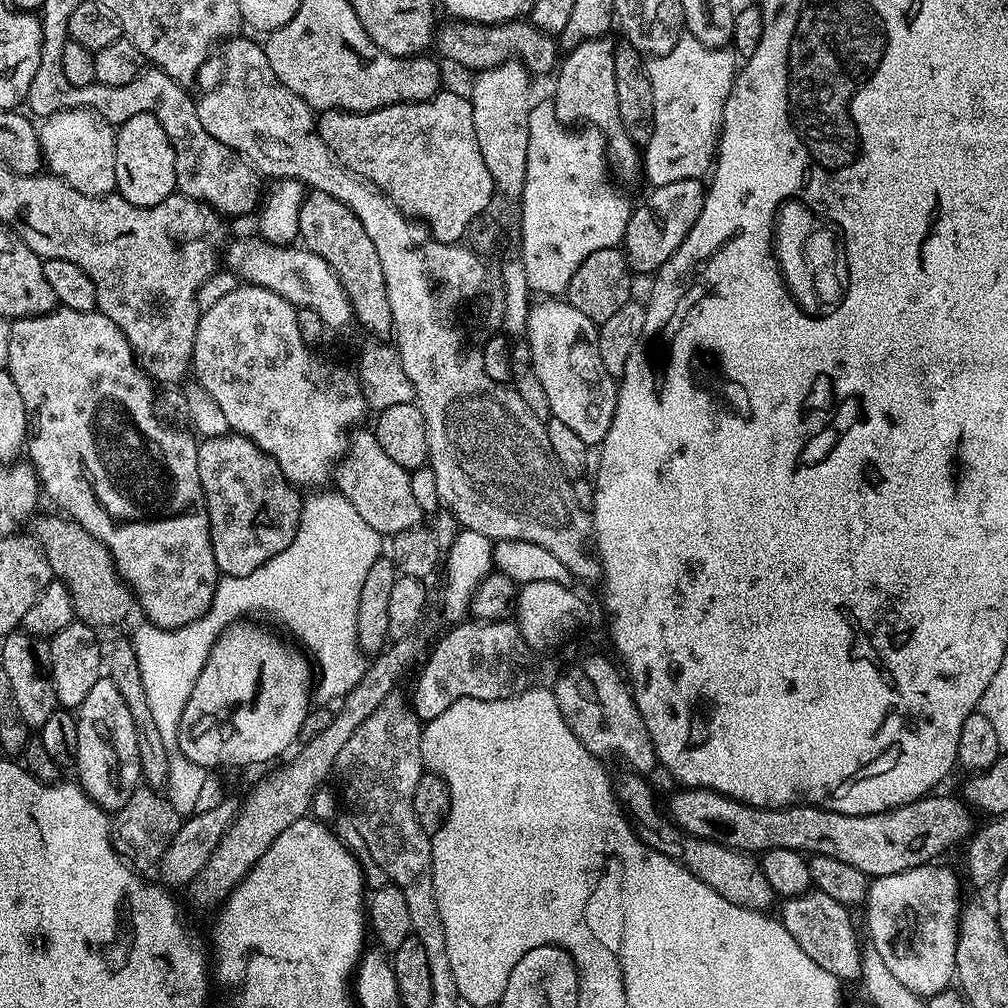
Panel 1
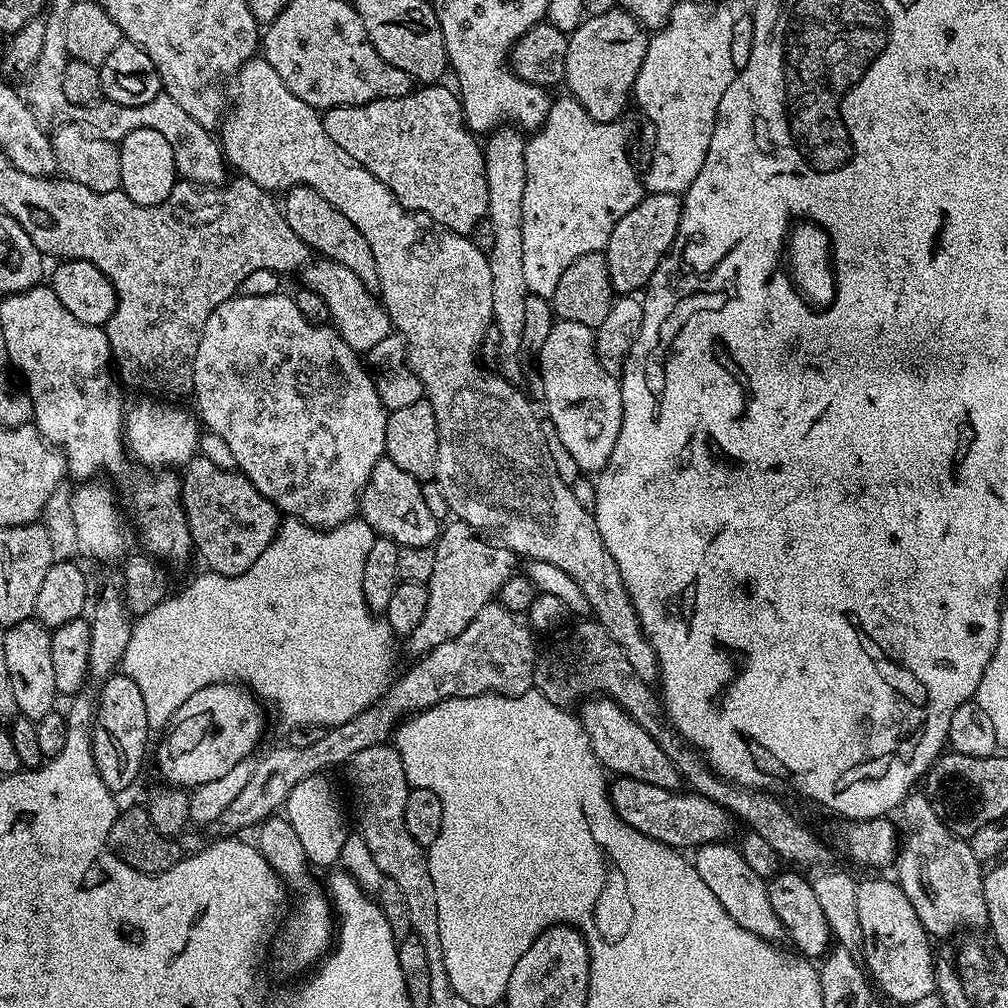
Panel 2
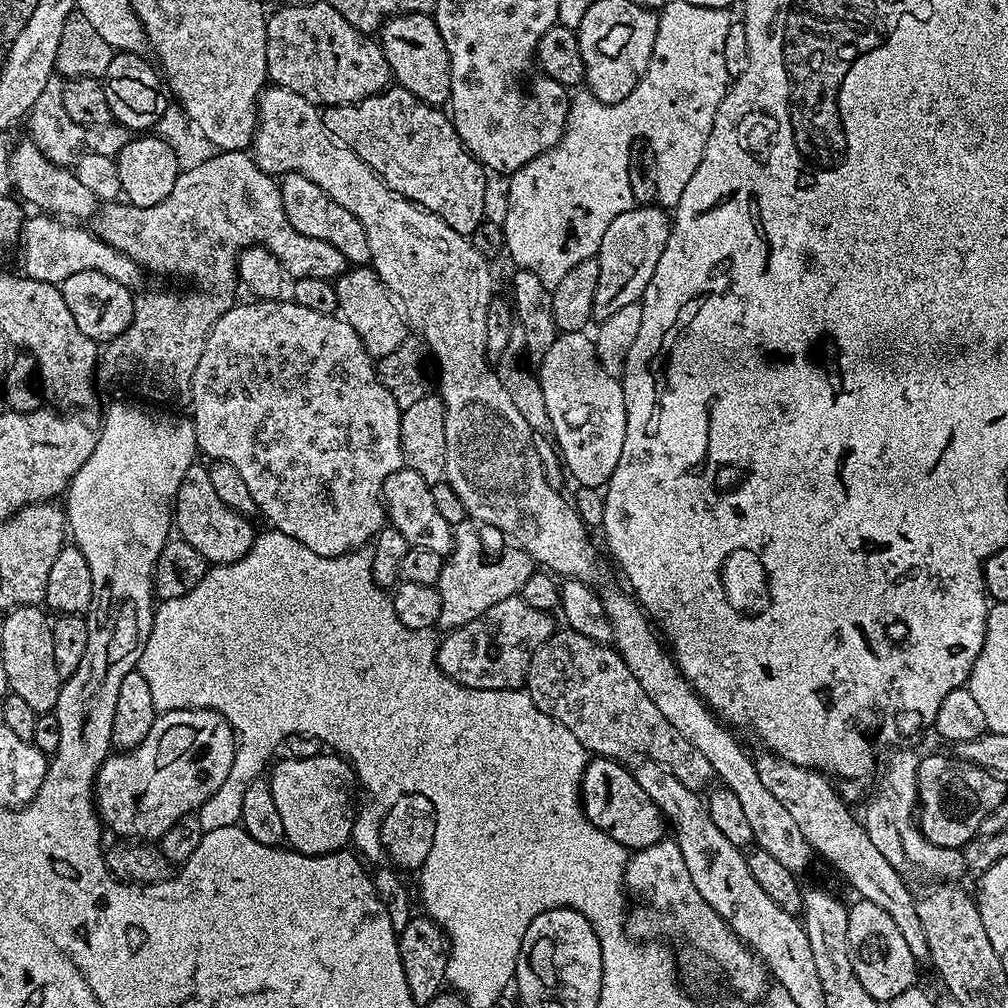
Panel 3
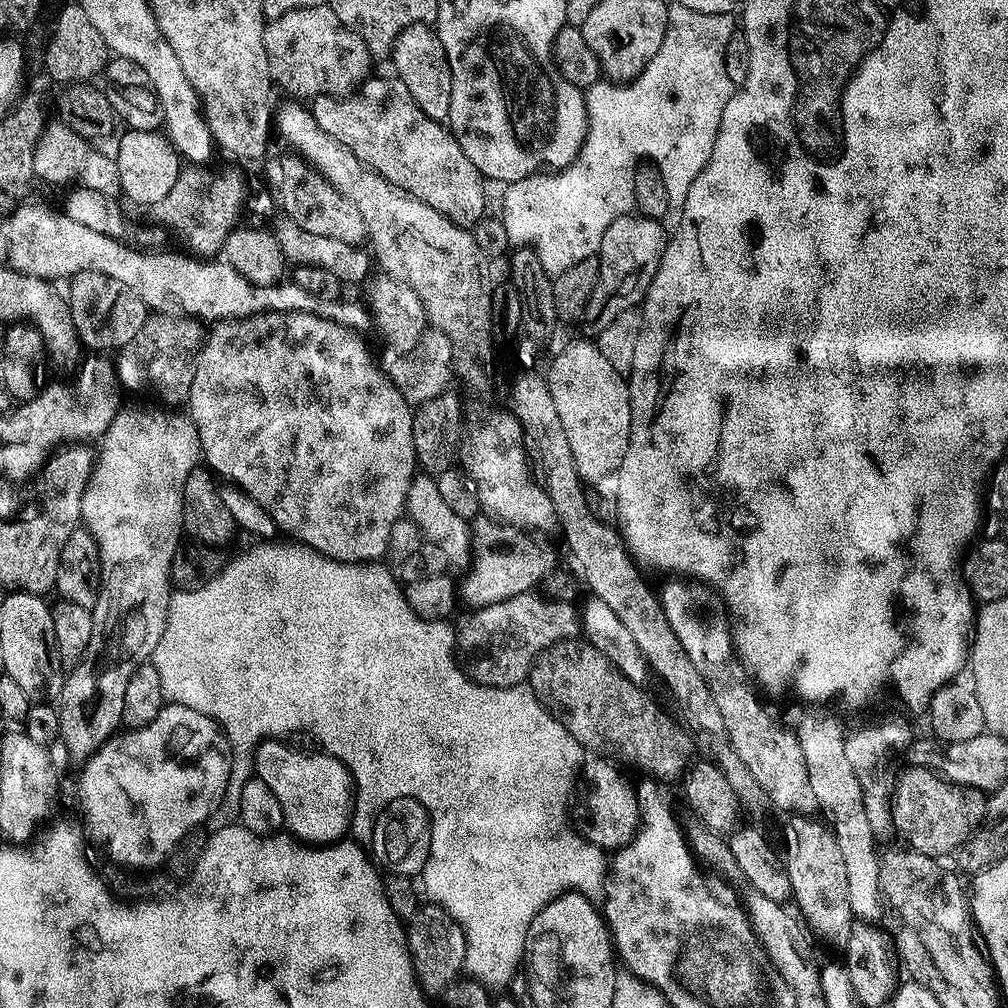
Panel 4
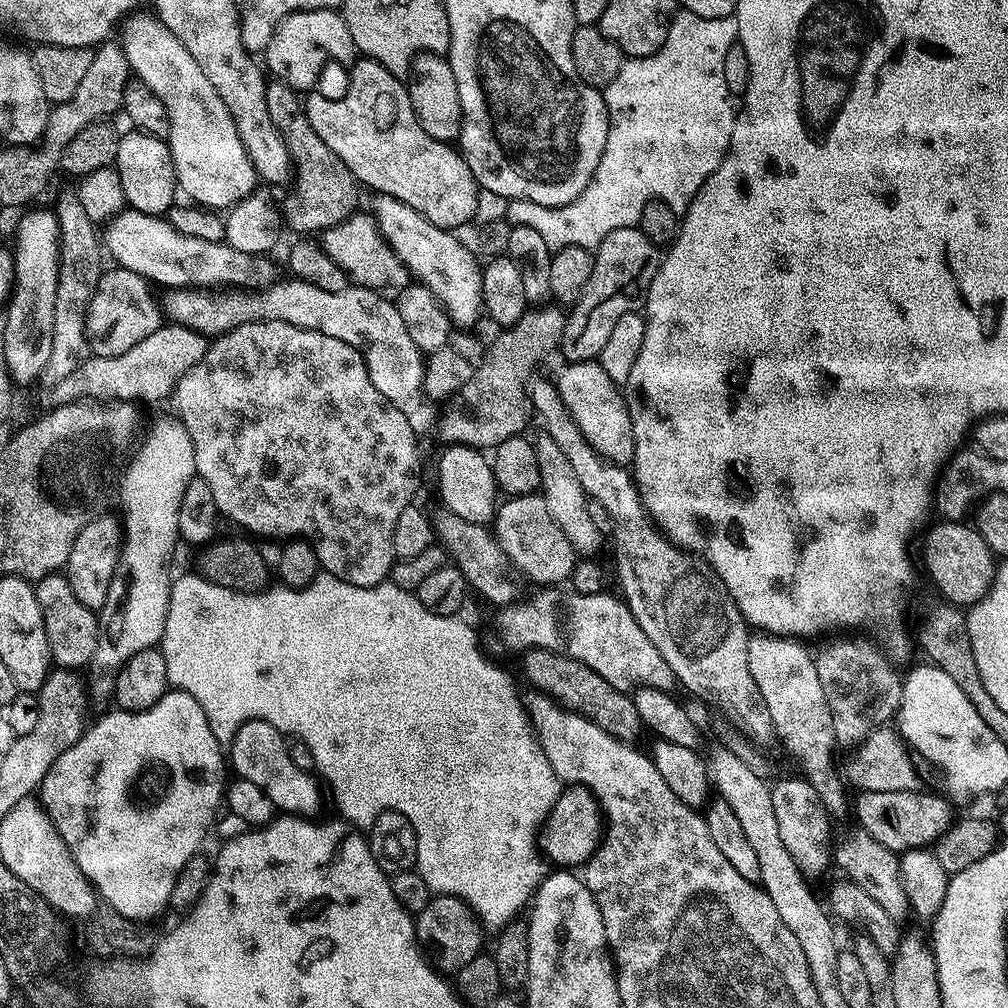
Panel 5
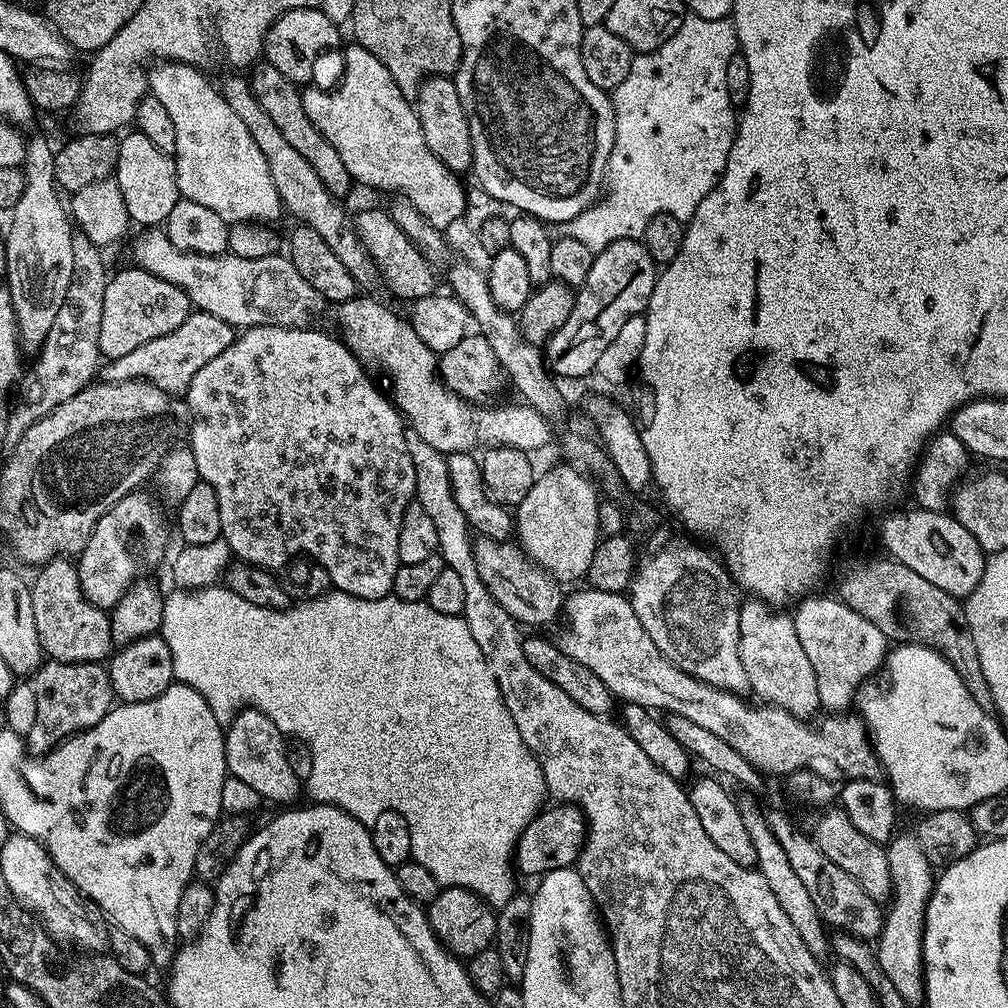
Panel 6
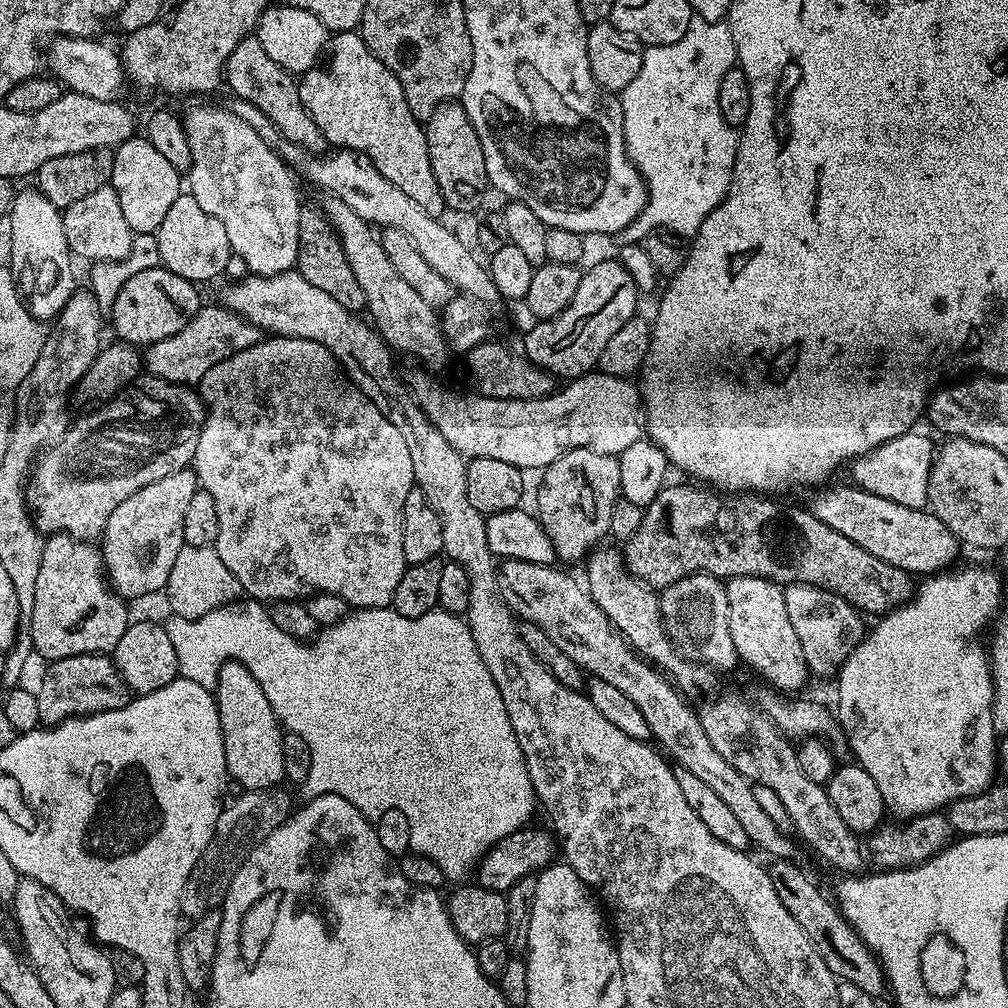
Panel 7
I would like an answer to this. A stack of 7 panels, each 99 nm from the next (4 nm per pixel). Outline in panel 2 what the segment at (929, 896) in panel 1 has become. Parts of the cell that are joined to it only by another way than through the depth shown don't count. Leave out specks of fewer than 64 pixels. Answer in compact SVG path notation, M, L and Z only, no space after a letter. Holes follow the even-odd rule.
M863 880L856 885L858 890L858 922L862 926L862 964L873 985L885 997L897 1000L900 1004L916 1004L936 991L934 948L928 932L922 926L910 898L900 889L899 883L888 880Z

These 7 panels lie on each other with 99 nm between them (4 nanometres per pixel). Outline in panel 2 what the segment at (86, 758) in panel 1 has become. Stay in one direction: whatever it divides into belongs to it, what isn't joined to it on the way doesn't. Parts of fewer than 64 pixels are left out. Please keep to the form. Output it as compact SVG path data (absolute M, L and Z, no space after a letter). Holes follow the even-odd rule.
M117 670L103 684L104 689L98 695L96 722L92 726L92 753L102 782L106 782L112 793L121 794L140 776L150 729L146 722L146 705L142 703L142 693L134 678Z

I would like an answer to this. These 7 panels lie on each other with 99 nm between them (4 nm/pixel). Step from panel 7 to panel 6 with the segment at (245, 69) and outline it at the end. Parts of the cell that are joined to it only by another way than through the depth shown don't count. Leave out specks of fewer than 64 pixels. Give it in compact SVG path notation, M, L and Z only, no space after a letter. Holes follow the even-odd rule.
M267 62L257 63L251 72L252 93L262 110L266 110L266 114L270 114L270 119L274 121L274 126L282 130L286 142L290 142L290 146L294 146L294 150L298 150L298 154L302 154L302 158L306 158L306 162L314 166L314 174L318 174L322 186L326 186L326 190L332 196L344 198L344 195L354 188L352 175L346 170L346 162L338 158L338 150L334 150L334 146L330 146L330 142L326 142L323 134L316 129L314 122L306 118L301 89L290 78L286 78L286 74L274 70L274 66Z

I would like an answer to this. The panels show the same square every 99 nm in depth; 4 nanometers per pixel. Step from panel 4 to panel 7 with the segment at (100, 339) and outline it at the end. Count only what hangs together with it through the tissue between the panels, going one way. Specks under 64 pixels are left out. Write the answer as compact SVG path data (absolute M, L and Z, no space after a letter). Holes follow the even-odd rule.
M153 266L134 274L124 283L122 290L118 290L118 298L114 298L110 309L115 339L133 346L147 346L178 334L178 330L182 330L182 326L186 326L202 307L196 290L197 285L191 280L163 266Z

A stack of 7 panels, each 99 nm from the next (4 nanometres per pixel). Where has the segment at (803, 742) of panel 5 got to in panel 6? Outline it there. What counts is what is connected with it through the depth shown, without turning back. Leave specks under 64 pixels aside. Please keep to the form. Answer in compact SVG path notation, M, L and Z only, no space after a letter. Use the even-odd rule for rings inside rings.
M748 598L740 605L738 618L738 654L746 669L749 689L761 696L761 701L786 710L791 716L812 718L821 711L818 682L814 682L814 666L798 642L798 630L791 615L779 616L775 607L759 598Z

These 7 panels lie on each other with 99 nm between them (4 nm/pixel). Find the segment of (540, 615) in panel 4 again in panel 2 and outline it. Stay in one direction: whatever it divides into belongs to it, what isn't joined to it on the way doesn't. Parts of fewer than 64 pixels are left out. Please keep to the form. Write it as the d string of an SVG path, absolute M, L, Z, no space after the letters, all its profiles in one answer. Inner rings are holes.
M493 602L482 610L478 610L478 618L458 634L458 638L450 638L450 642L442 642L434 650L430 650L428 655L419 657L416 664L404 677L393 679L388 686L388 691L372 704L366 711L359 712L354 718L342 722L337 728L330 728L325 731L318 742L314 742L305 748L299 748L293 744L283 746L284 748L272 748L264 757L259 757L254 766L254 774L250 782L246 782L245 788L226 806L222 818L218 821L218 828L224 834L240 834L243 828L259 826L269 819L273 814L279 813L283 809L284 803L288 801L290 790L302 782L302 778L310 778L327 773L327 768L332 768L335 764L347 765L348 759L358 750L366 750L375 744L383 744L393 735L394 729L401 723L402 718L409 714L423 712L426 708L432 708L435 704L441 704L443 700L450 698L470 698L471 696L487 696L495 694L497 696L521 696L530 691L530 669L536 663L538 647L536 648L537 637L534 629L528 623L525 613L514 613L499 602Z

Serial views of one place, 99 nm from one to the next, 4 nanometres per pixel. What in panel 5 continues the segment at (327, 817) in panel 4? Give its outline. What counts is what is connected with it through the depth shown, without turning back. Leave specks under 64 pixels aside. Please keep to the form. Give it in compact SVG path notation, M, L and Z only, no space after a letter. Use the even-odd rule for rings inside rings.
M248 720L238 730L230 745L230 768L236 771L235 775L239 779L254 782L254 786L262 786L262 790L266 790L266 798L270 798L270 802L274 802L281 813L305 818L319 817L321 785L317 777L290 762L285 737L266 721Z

